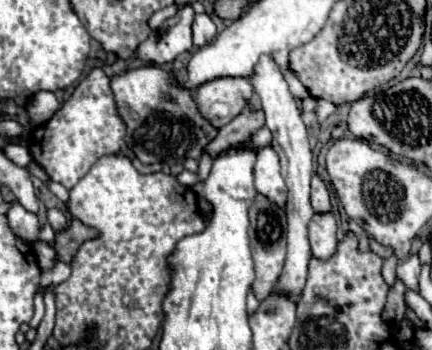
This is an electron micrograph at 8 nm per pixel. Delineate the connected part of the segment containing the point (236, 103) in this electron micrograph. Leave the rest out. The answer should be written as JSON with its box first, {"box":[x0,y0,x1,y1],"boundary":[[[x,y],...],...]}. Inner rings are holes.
{"box":[194,78,254,128],"boundary":[[[218,78],[202,84],[194,94],[202,116],[206,116],[212,122],[216,120],[218,128],[228,124],[234,116],[238,116],[242,108],[246,108],[246,104],[252,100],[252,96],[254,88],[246,78]],[[216,102],[222,102],[222,118],[210,112],[212,104]]]}

